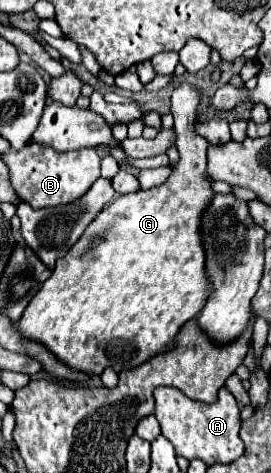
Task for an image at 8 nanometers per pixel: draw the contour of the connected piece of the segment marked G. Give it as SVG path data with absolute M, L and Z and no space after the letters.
M187 82L177 84L175 90L173 90L173 94L171 94L171 114L175 118L175 132L179 132L179 140L175 144L177 144L181 160L179 160L177 168L173 170L173 174L169 176L169 180L165 184L157 186L157 188L151 188L151 190L137 190L133 194L119 196L109 206L105 206L97 214L97 218L89 224L89 228L83 232L83 236L77 240L77 244L63 258L59 258L59 262L55 264L55 270L53 270L51 278L31 298L31 302L27 304L21 320L17 322L17 330L19 330L19 334L23 334L23 338L29 338L29 340L35 340L35 342L43 344L65 366L71 366L73 370L87 372L87 374L97 374L99 376L105 368L113 368L115 372L135 368L135 366L143 364L143 360L155 356L157 352L163 352L163 350L171 348L171 344L173 344L179 328L187 320L195 318L199 314L199 310L203 308L203 248L199 246L199 210L203 210L203 206L207 206L207 202L211 200L213 192L209 188L209 182L205 180L207 178L207 146L209 146L209 142L203 136L195 134L195 126L191 126L191 122L195 120L201 96L203 96L203 90L197 88L197 86L193 86L193 84L187 84Z

